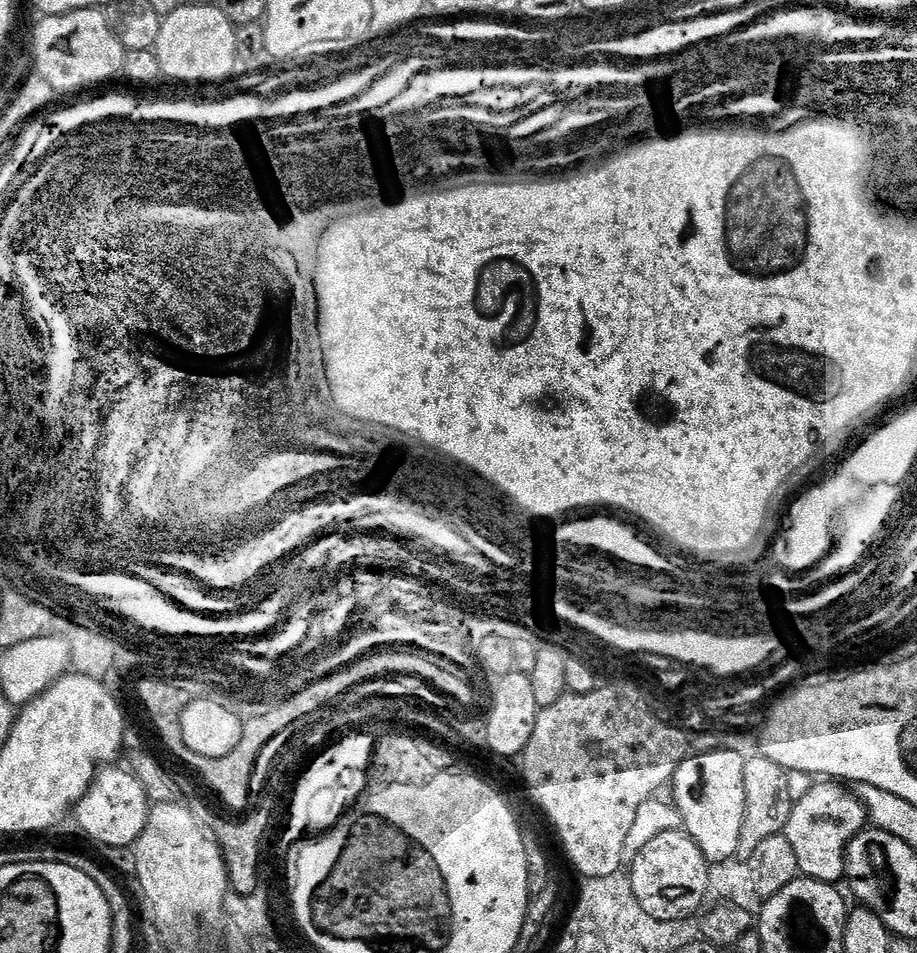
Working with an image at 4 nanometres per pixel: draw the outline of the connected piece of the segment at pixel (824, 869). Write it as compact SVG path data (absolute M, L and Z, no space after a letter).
M822 780L793 805L783 835L794 849L800 873L807 879L839 883L845 877L845 852L867 825L867 812L855 793L841 783Z

